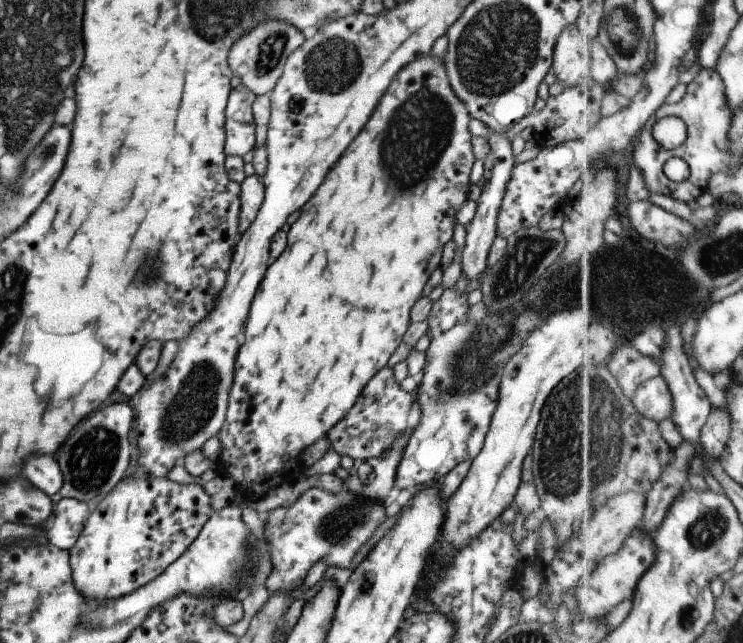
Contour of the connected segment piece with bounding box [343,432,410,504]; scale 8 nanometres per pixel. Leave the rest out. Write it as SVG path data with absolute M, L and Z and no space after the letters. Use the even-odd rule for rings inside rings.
M406 432L398 436L394 444L390 442L390 451L384 452L380 458L356 459L348 470L348 477L343 480L344 488L354 496L384 504L397 478L397 468L409 436Z

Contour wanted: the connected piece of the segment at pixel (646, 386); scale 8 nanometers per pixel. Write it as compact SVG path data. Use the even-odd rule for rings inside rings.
M663 374L645 382L633 401L636 408L646 418L659 423L674 414L674 396L672 396L670 384Z

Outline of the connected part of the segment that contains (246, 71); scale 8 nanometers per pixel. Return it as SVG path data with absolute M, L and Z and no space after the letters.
M268 18L254 26L240 38L240 42L232 46L228 54L228 64L232 68L233 76L240 77L241 83L256 96L270 94L282 76L287 58L296 48L300 48L308 37L308 33L292 28L284 22L276 22L276 18Z

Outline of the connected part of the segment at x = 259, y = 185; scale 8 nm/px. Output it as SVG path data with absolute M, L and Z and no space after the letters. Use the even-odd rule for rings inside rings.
M254 173L244 179L240 188L241 209L238 232L240 232L241 235L243 232L246 232L248 226L254 222L258 210L260 210L262 206L265 197L264 178Z

